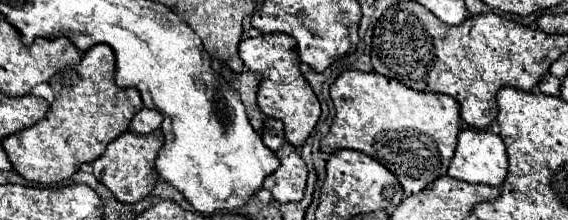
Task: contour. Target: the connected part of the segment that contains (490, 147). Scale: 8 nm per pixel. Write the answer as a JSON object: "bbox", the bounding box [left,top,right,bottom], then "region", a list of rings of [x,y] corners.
{"bbox":[449,130,507,186],"region":[[[463,130],[459,134],[455,156],[449,164],[449,176],[457,180],[467,180],[471,184],[487,184],[487,186],[501,186],[507,178],[507,152],[505,144],[497,134],[487,130]]]}

